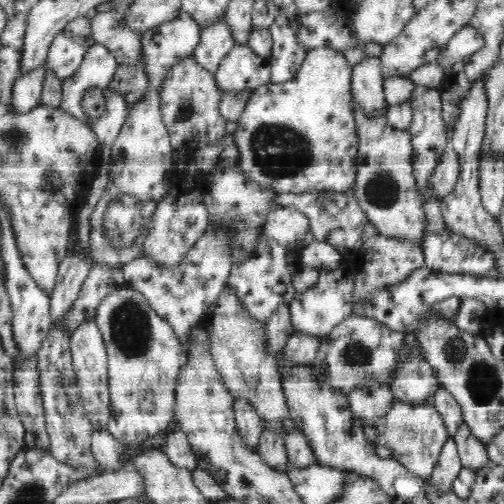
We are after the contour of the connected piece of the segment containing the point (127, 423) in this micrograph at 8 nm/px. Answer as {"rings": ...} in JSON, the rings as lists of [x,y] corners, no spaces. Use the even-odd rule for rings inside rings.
{"rings":[[[122,284],[118,290],[102,298],[100,306],[96,308],[94,321],[102,333],[108,353],[111,417],[107,431],[121,443],[121,446],[131,447],[156,437],[165,431],[175,418],[175,388],[183,358],[181,342],[170,323],[158,316],[140,292],[128,284]]]}

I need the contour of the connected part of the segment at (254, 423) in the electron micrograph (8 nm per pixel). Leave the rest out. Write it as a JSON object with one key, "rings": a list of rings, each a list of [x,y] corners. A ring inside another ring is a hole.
{"rings":[[[234,398],[233,404],[236,430],[244,444],[256,452],[260,444],[260,432],[262,432],[261,418],[253,410],[253,406],[247,400]]]}

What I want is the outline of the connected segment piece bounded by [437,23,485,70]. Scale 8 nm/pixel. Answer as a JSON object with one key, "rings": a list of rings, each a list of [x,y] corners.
{"rings":[[[471,24],[462,27],[442,49],[438,55],[437,62],[442,66],[443,70],[452,68],[452,64],[472,56],[474,52],[478,52],[485,42],[481,34],[478,34]]]}

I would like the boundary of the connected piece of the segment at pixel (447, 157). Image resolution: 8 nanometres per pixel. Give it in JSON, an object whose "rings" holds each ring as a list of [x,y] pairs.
{"rings":[[[449,144],[436,168],[433,178],[430,180],[429,188],[436,193],[438,199],[455,190],[460,177],[460,170],[459,155]]]}

